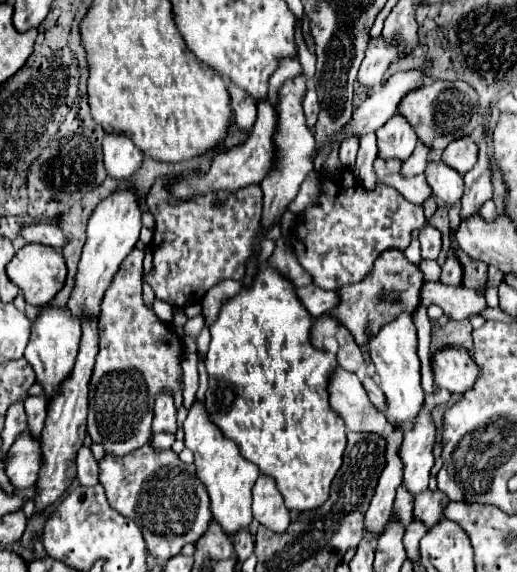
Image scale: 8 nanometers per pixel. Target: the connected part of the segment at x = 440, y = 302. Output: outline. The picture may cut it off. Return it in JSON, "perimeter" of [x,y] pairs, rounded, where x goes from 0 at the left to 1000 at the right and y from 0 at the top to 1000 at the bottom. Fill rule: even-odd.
{"perimeter":[[[824,493],[812,507],[812,531],[851,535],[859,549],[878,563],[928,552],[944,538],[928,510],[905,507],[897,500],[863,500],[855,493]]]}

